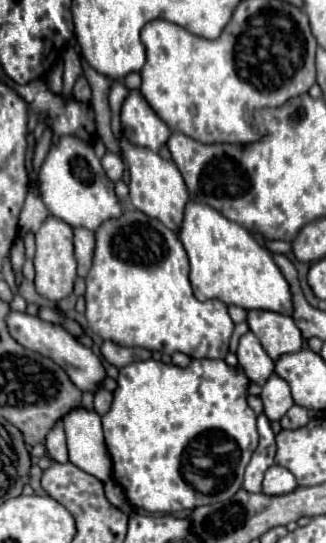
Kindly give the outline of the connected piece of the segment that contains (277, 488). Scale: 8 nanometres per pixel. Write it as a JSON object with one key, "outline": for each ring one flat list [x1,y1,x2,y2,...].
{"outline":[[279,465,269,467,269,471,265,473,263,479,263,493,265,495,287,495,289,491,297,489,297,481,295,475]]}

